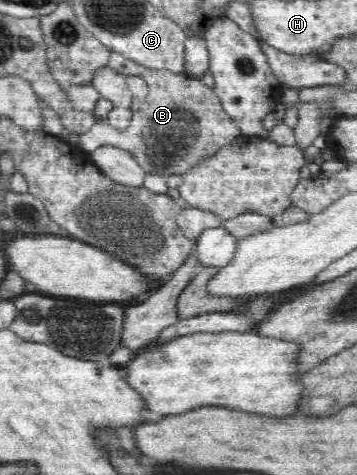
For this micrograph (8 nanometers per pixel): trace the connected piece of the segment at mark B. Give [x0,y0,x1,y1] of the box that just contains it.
[77,50,242,178]

